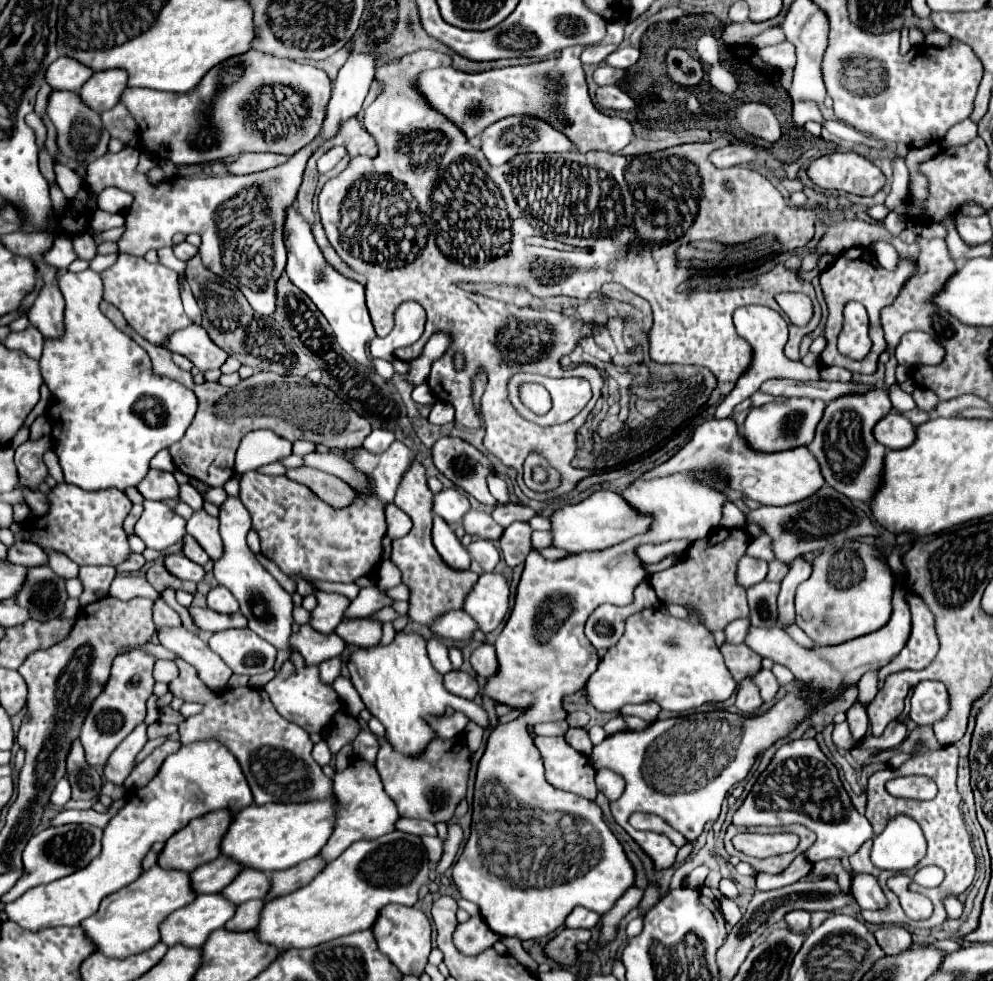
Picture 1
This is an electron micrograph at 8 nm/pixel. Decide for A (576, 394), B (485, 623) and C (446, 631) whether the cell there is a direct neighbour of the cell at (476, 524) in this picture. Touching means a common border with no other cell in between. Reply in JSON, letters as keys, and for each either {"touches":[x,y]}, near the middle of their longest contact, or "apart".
{"A":"apart","B":"apart","C":"apart"}

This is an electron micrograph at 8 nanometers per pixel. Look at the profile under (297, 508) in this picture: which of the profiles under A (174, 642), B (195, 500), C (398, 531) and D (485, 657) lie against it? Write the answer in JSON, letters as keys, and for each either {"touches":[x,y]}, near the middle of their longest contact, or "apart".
{"A":"apart","B":"apart","C":{"touches":[385,517]},"D":"apart"}

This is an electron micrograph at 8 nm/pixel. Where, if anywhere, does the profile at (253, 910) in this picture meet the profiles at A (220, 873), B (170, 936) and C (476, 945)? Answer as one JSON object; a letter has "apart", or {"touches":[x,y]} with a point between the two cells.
{"A":"apart","B":{"touches":[232,917]},"C":"apart"}

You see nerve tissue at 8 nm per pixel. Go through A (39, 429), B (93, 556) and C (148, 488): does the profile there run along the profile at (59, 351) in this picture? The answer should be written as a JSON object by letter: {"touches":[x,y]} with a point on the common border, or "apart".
{"A":{"touches":[50,424]},"B":{"touches":[92,490]},"C":{"touches":[143,477]}}

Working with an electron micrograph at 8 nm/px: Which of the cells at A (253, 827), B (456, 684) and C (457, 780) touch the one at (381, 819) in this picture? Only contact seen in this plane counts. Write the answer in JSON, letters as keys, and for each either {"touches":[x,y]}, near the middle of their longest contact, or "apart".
{"A":{"touches":[334,823]},"B":"apart","C":{"touches":[386,791]}}

